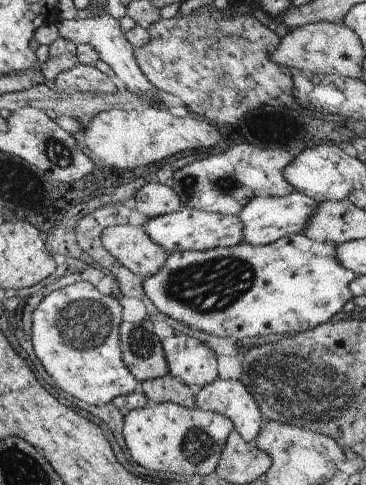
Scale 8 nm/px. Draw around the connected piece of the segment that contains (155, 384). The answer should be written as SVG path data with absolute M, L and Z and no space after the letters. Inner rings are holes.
M170 373L140 383L139 389L151 404L176 403L186 408L195 406L196 389L175 379Z

